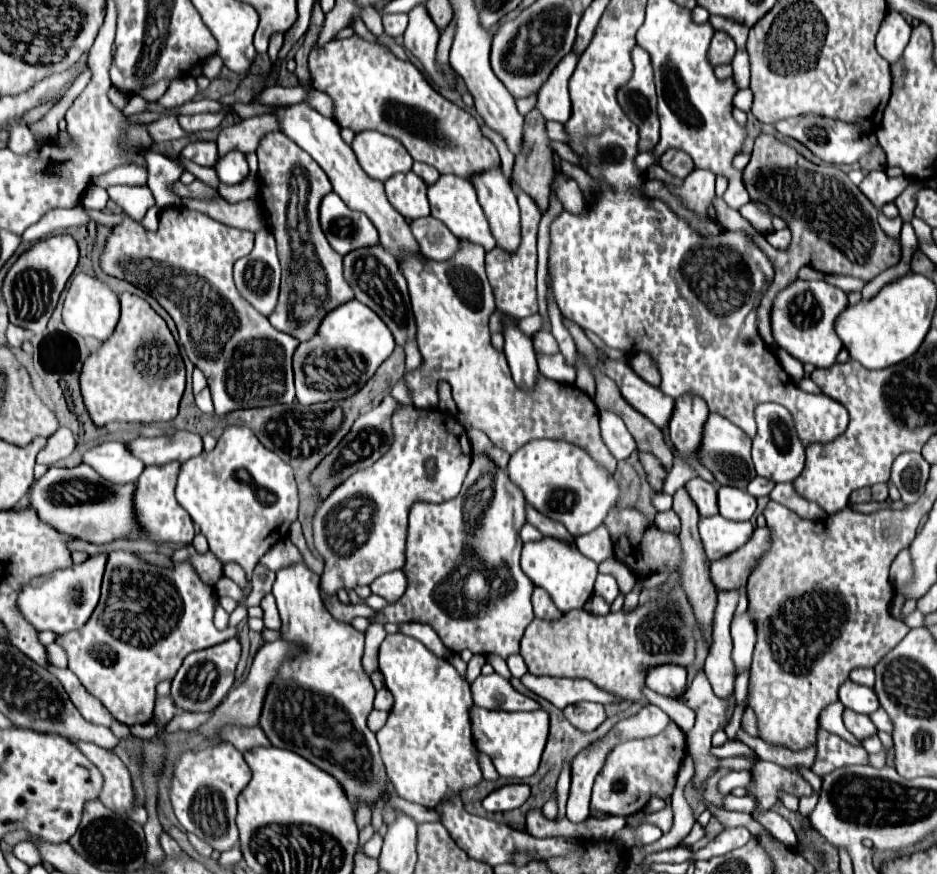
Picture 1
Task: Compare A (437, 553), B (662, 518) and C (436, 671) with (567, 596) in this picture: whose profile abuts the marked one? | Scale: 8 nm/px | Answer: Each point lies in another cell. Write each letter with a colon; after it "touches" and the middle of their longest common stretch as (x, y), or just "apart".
A: touches (522, 568)
B: apart
C: apart

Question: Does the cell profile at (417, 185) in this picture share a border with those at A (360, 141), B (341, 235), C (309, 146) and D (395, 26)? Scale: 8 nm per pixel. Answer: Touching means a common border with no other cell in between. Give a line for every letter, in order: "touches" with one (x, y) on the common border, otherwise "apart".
A: touches (396, 174)
B: apart
C: touches (392, 205)
D: apart

